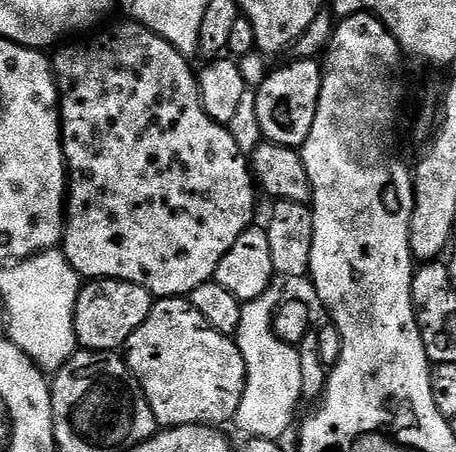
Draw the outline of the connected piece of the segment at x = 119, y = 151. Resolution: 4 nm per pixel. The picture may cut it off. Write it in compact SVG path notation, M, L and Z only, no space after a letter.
M132 21L124 22L125 23L117 23L114 27L107 28L106 31L98 30L96 33L93 33L98 33L98 35L90 34L88 37L85 37L90 37L90 39L85 39L82 43L66 42L64 45L58 46L56 50L52 52L54 55L51 55L53 75L57 78L57 93L59 96L59 110L61 112L61 139L65 149L65 165L67 168L67 206L65 208L63 250L65 256L69 259L69 264L77 270L78 275L84 277L86 280L122 279L128 283L143 285L154 297L188 297L195 289L199 289L199 285L208 283L213 279L213 274L219 265L219 261L223 261L223 253L227 253L227 249L231 249L231 245L235 245L235 241L239 241L239 233L243 233L254 222L253 191L255 192L255 180L253 178L250 160L247 158L246 152L245 155L241 152L241 147L237 144L236 137L229 132L230 128L224 123L216 123L214 119L207 117L207 109L203 109L201 90L197 84L199 78L198 72L195 70L195 67L193 71L192 65L189 64L192 62L190 62L186 56L180 55L166 39L159 37L151 29L147 29L143 26L142 23L134 23Z

